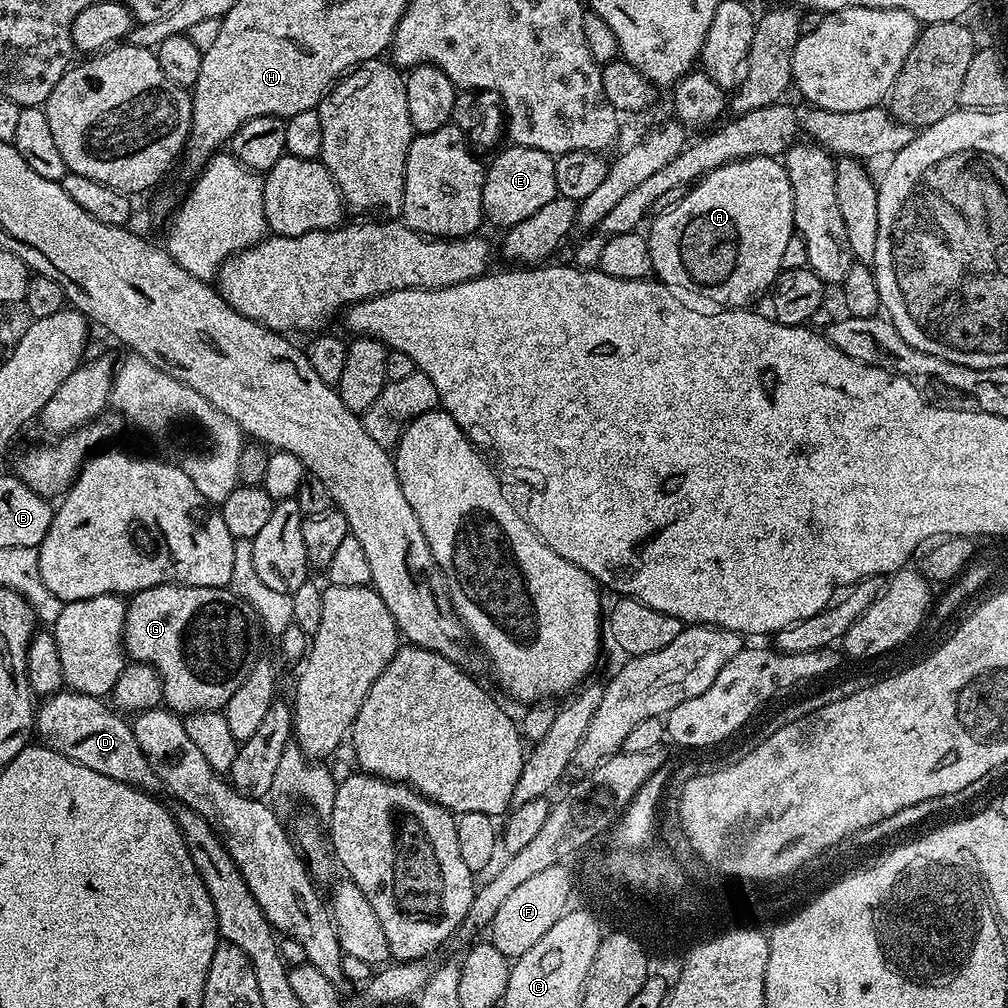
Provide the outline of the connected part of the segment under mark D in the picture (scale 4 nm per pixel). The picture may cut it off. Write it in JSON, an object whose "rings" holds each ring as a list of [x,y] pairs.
{"rings":[[[61,690],[43,701],[44,704],[35,709],[34,728],[41,736],[43,743],[47,747],[54,748],[86,766],[90,770],[98,770],[98,774],[106,774],[106,778],[114,778],[123,784],[129,784],[131,788],[141,789],[149,794],[155,793],[161,787],[160,779],[154,774],[150,762],[146,762],[146,754],[142,754],[142,746],[138,746],[138,738],[134,738],[134,730],[131,723],[119,711],[113,710],[109,705],[104,705],[105,701],[98,696],[73,692],[71,690]]]}

